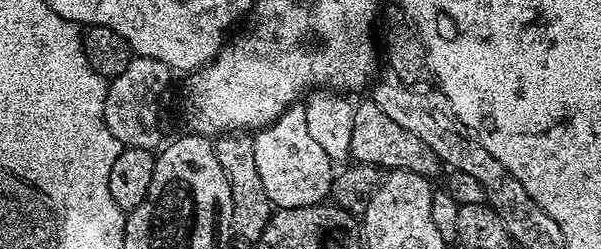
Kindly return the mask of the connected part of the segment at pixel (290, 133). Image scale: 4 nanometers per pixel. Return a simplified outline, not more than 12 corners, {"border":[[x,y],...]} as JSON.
{"border":[[302,105],[254,135],[272,207],[317,206],[333,163]]}

